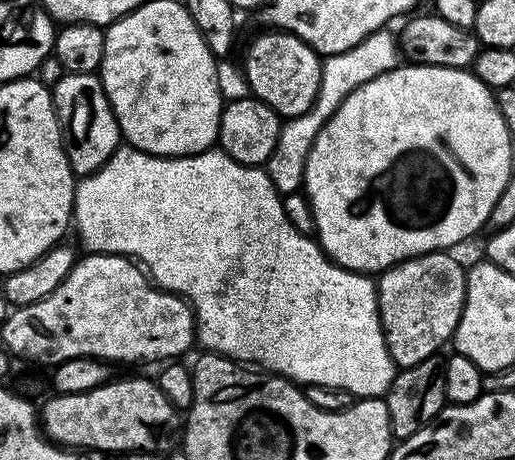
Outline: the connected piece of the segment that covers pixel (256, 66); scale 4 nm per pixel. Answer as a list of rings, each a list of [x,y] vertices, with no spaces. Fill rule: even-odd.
[[[266,31],[248,46],[247,57],[243,60],[243,72],[251,87],[248,88],[250,95],[268,104],[280,117],[290,118],[305,114],[317,98],[322,78],[321,57],[291,32]]]

